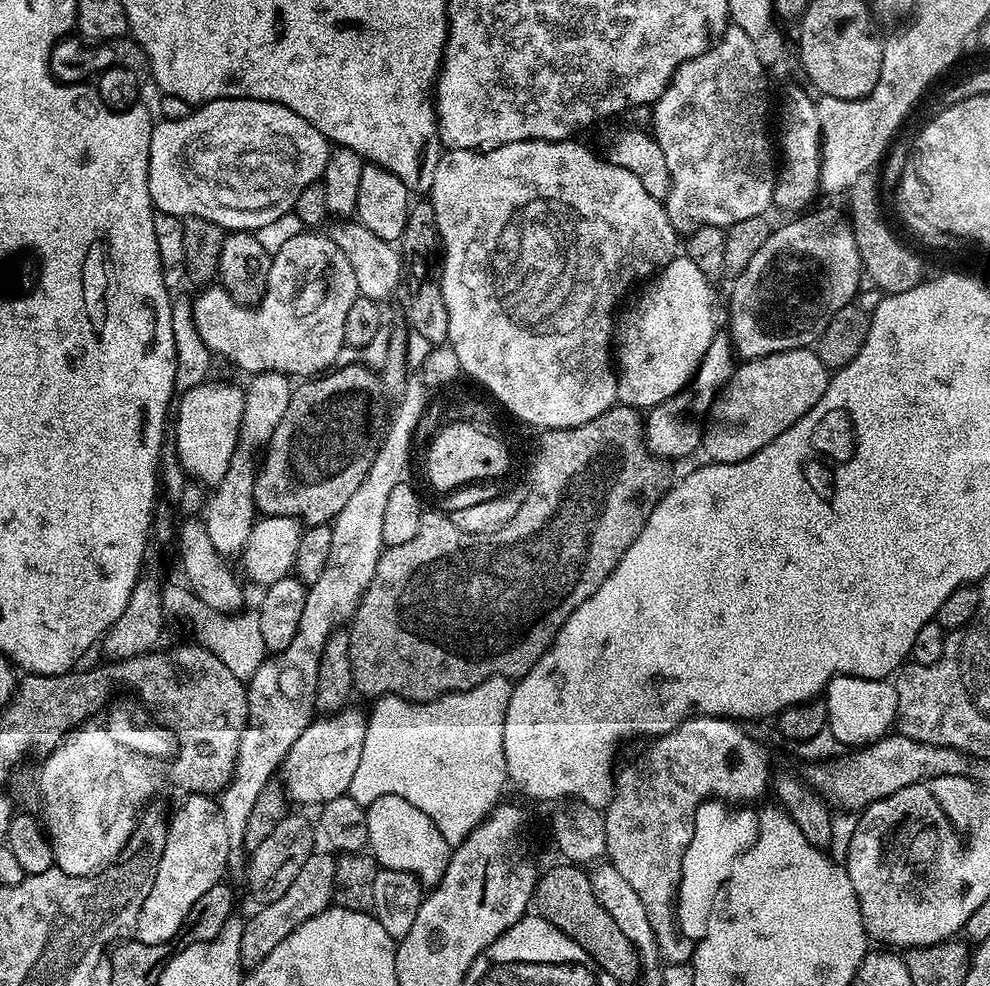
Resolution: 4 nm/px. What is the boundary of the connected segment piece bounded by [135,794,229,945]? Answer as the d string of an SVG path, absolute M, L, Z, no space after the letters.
M188 794L183 797L184 805L177 810L176 813L171 813L169 819L169 827L167 832L166 849L162 852L162 861L159 862L158 874L155 876L154 887L150 890L150 895L146 898L146 902L143 903L142 910L139 911L138 922L136 923L135 935L138 940L146 945L160 945L171 943L178 935L179 931L183 928L185 919L189 916L190 907L194 906L194 903L198 898L202 898L211 886L218 884L223 875L227 871L228 858L229 858L229 839L227 837L226 822L222 822L220 817L220 805L211 795L208 794Z

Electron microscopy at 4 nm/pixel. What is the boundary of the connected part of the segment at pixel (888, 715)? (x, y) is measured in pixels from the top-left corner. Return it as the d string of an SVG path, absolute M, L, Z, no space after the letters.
M835 676L828 683L823 702L828 707L827 731L834 734L837 745L849 744L849 749L859 750L869 744L875 744L883 736L893 731L898 710L898 694L896 685L891 679L871 680L870 678L858 678L857 676Z

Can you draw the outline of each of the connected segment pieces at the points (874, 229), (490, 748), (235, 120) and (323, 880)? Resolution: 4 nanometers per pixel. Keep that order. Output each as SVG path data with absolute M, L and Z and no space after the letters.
M875 171L861 174L858 182L854 182L854 186L848 189L847 215L850 217L854 242L858 242L863 275L867 279L869 276L881 288L881 293L891 294L918 286L925 279L926 273L923 262L902 241L896 240L895 234L888 229L888 224L880 213L880 188L876 185L876 175Z
M491 676L486 682L465 692L449 692L437 700L417 702L404 700L401 696L379 697L368 716L362 758L358 761L358 771L350 782L347 795L365 806L382 795L406 798L429 816L445 836L446 842L451 846L462 843L501 803L504 784L509 783L504 753L504 723L513 687L509 677Z
M215 100L199 105L181 120L160 120L152 129L148 185L153 209L178 217L197 216L234 232L251 232L291 213L298 194L317 183L326 170L328 141L306 118L265 100Z
M313 850L310 858L306 858L302 870L298 870L294 882L290 882L290 887L286 894L282 894L282 898L274 898L274 902L259 905L255 909L257 912L244 920L240 947L241 969L251 970L258 967L266 958L266 954L270 954L270 950L274 950L274 946L282 942L282 938L290 938L290 934L294 934L294 930L298 930L302 922L322 914L333 903L332 891L337 857L331 851L320 851Z

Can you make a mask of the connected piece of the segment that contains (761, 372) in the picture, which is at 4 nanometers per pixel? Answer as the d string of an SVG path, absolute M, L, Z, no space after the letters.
M812 348L782 350L757 360L743 361L712 404L704 426L702 452L713 464L742 462L762 446L770 446L778 434L786 434L826 394L830 370Z

